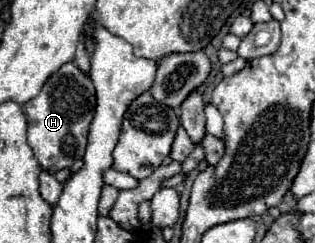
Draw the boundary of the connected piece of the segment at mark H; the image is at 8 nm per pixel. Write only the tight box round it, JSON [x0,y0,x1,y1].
[23,62,95,172]

